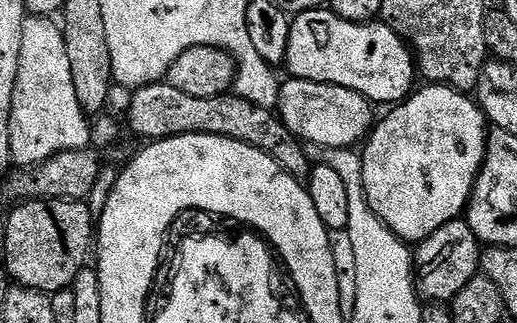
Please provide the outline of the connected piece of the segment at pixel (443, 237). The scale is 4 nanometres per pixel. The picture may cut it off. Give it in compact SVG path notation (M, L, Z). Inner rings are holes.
M459 218L440 226L436 234L417 245L412 256L419 297L426 302L452 302L456 294L460 294L460 290L464 290L464 286L479 275L482 254L480 242L466 225L465 219Z

